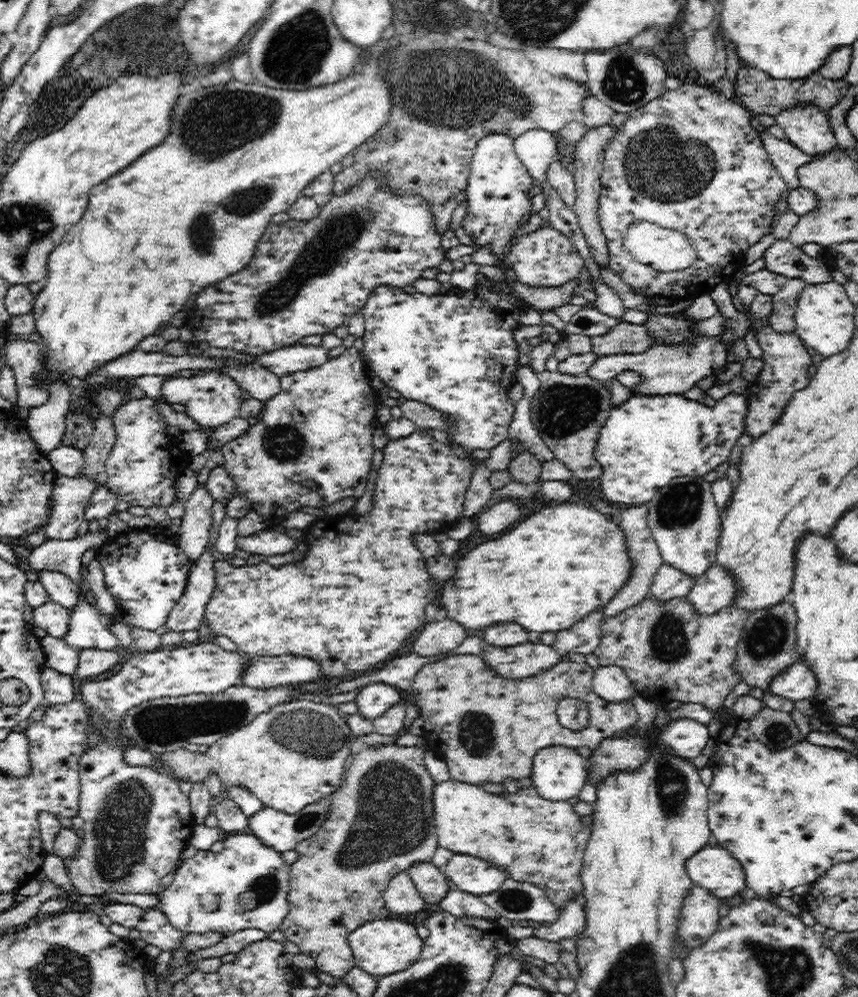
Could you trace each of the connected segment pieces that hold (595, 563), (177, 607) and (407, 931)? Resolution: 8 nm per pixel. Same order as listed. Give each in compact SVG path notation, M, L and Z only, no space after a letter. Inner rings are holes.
M570 500L568 502L559 503L554 508L543 508L539 512L526 517L524 522L520 522L514 530L510 530L508 534L492 540L492 542L484 542L478 544L474 550L470 550L466 554L464 560L458 562L458 570L456 576L452 580L442 581L443 589L441 597L438 597L441 607L447 612L447 616L452 621L458 622L469 633L480 634L482 630L492 627L492 624L500 624L500 622L518 622L528 632L556 632L565 631L567 628L574 626L580 618L592 614L594 610L600 610L612 600L612 596L616 596L616 592L620 592L620 588L624 586L624 582L628 580L629 573L632 572L632 559L628 556L628 548L626 548L626 537L624 537L624 529L618 525L618 519L598 511L596 507L588 502L579 502L578 500Z
M208 549L204 550L198 560L192 561L196 571L188 576L182 598L176 602L168 615L165 622L167 631L183 633L200 628L206 606L216 588L216 577L212 569L214 562L214 557Z
M391 915L369 920L367 924L361 925L349 934L348 942L355 956L356 966L377 978L400 972L414 964L423 947L423 939L418 935L417 928Z

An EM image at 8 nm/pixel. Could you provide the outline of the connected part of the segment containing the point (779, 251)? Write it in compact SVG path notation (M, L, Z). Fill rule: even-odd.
M776 240L763 254L765 268L783 274L787 279L801 278L807 283L818 284L832 280L830 270L821 258L804 253L789 240Z

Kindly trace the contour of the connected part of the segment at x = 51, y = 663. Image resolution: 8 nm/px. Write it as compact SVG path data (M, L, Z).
M46 635L41 638L41 648L45 655L45 665L53 668L59 674L73 676L79 667L79 649L69 647L65 639Z

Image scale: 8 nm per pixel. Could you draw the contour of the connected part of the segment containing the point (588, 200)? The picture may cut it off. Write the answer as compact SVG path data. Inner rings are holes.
M609 124L598 129L586 129L584 136L582 136L577 142L577 145L573 148L576 168L572 169L572 173L575 179L577 198L571 207L571 211L578 217L579 226L582 228L593 259L597 264L604 264L604 266L609 266L609 260L607 241L605 240L603 228L600 227L598 216L599 193L601 188L600 178L603 169L605 144L609 140L612 140L612 137L618 129L618 126L610 126Z

